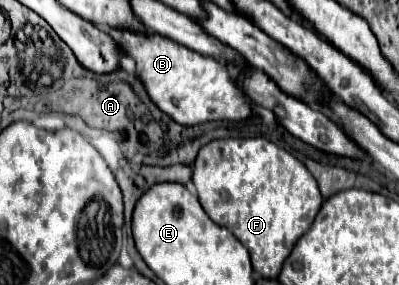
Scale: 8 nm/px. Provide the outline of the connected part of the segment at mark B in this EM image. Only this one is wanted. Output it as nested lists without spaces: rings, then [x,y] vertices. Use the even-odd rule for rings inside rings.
[[[115,29],[111,31],[113,37],[117,39],[123,55],[131,57],[135,61],[137,67],[137,77],[143,83],[149,99],[163,111],[167,113],[173,121],[181,123],[181,125],[197,125],[203,121],[241,121],[247,119],[251,115],[251,107],[249,103],[245,103],[243,93],[239,89],[239,85],[235,85],[235,79],[231,77],[231,73],[227,71],[227,67],[213,59],[213,57],[203,57],[183,45],[177,45],[173,39],[163,37],[159,33],[147,31],[147,33],[135,33],[129,29]]]

